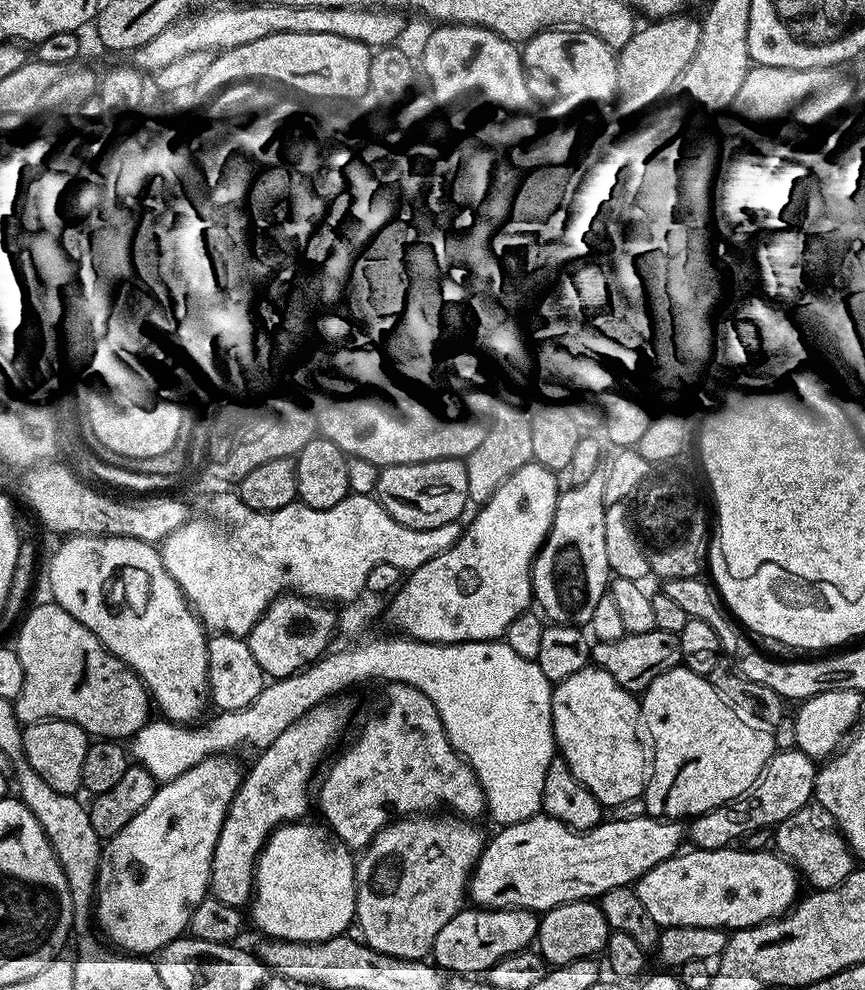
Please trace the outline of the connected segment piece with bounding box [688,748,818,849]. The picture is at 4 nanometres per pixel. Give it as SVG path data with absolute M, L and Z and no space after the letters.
M779 749L768 760L764 775L757 781L751 793L729 805L716 807L710 812L699 813L689 823L689 841L692 840L696 848L722 849L731 847L752 831L774 828L811 803L815 795L817 771L817 763L800 749Z

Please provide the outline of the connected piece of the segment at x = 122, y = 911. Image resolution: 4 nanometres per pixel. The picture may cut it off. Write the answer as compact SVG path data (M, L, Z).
M228 754L218 756L209 756L198 766L194 766L190 770L186 770L186 774L182 774L173 780L165 780L159 785L154 794L154 798L150 798L150 802L146 802L146 806L142 806L142 810L138 814L134 814L134 818L122 830L118 830L118 834L114 834L103 845L100 854L100 869L96 875L96 895L94 897L94 920L100 923L100 928L104 931L104 936L112 944L117 944L119 951L124 954L133 956L151 957L153 954L159 953L161 948L165 948L171 940L181 939L185 935L188 923L190 922L190 914L194 910L194 906L198 906L198 902L206 899L210 892L208 879L212 873L212 855L214 854L214 846L218 842L218 834L222 830L222 822L226 818L226 814L230 810L230 806L234 802L234 794L240 789L242 779L242 767L233 757Z

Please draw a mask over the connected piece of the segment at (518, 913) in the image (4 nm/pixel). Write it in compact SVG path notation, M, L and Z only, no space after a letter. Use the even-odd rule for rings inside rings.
M465 906L438 930L430 956L436 967L445 973L484 974L502 958L525 951L536 939L537 923L537 913L521 908Z

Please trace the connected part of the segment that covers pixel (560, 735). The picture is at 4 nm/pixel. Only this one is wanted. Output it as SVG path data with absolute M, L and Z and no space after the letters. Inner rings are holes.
M589 666L578 670L570 678L559 681L552 690L552 733L556 739L559 755L568 763L574 778L598 798L605 808L616 808L619 804L628 804L631 800L639 801L644 794L646 783L646 748L640 745L642 740L642 717L640 700L628 692L606 670Z

